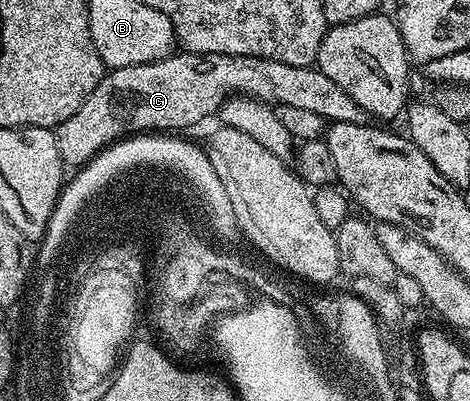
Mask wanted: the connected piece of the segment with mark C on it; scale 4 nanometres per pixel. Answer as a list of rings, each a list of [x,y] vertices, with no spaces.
[[[174,52],[163,60],[109,70],[99,80],[95,92],[91,92],[91,96],[87,96],[87,100],[79,104],[79,112],[67,116],[67,120],[63,120],[63,124],[55,128],[59,156],[66,167],[80,168],[101,150],[126,136],[140,135],[142,132],[185,132],[183,130],[188,126],[197,126],[212,114],[214,117],[230,96],[244,96],[277,106],[303,108],[315,112],[329,124],[346,122],[364,126],[371,118],[366,110],[355,104],[355,100],[351,100],[351,96],[347,96],[347,92],[343,92],[343,88],[339,88],[339,84],[335,84],[335,80],[330,80],[316,65],[283,64],[279,60],[267,60],[259,56]]]

